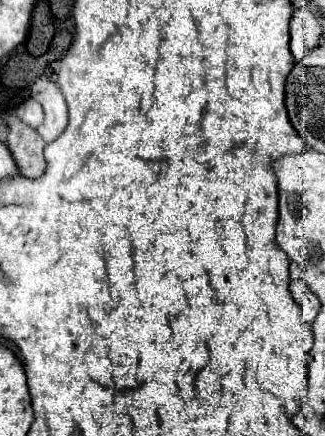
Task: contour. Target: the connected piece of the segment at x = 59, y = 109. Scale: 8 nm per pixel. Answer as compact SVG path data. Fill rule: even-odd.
M39 79L31 87L31 97L39 101L45 111L45 119L39 125L37 133L43 137L45 143L51 143L67 127L67 105L61 95L61 89L47 79Z

